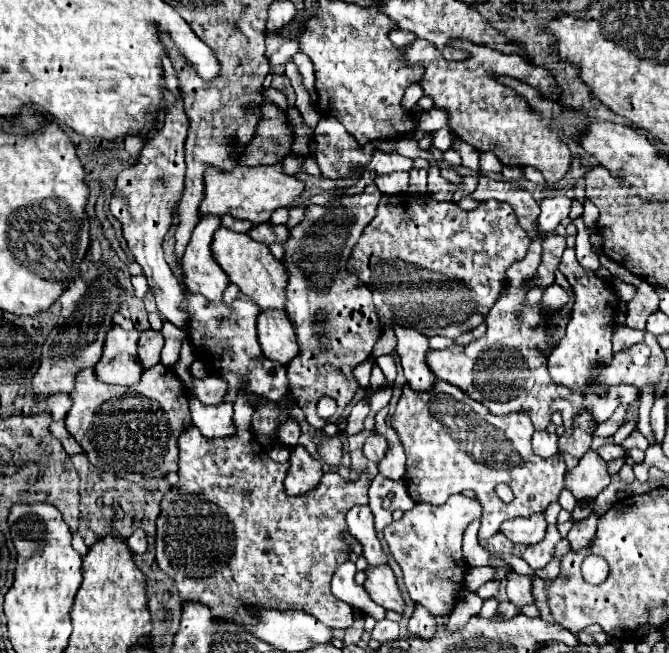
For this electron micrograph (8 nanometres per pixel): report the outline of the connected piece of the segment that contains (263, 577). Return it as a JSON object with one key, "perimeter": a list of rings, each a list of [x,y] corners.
{"perimeter":[[[241,390],[233,405],[234,409],[234,425],[236,426],[236,433],[232,438],[218,438],[218,440],[208,440],[200,434],[200,430],[196,430],[194,426],[188,426],[188,430],[184,430],[184,434],[178,438],[178,448],[180,448],[180,460],[178,460],[178,484],[164,494],[164,500],[160,502],[160,516],[156,522],[156,564],[162,572],[166,572],[178,586],[180,598],[186,600],[196,600],[204,606],[210,608],[212,616],[218,618],[230,618],[234,622],[248,622],[248,616],[244,612],[244,606],[256,606],[256,608],[272,608],[272,610],[304,610],[308,614],[312,614],[316,620],[320,620],[322,624],[330,626],[330,628],[350,628],[354,618],[352,618],[352,606],[348,606],[346,602],[340,602],[334,598],[332,590],[330,590],[330,580],[332,574],[336,570],[336,566],[340,562],[348,560],[348,550],[350,546],[344,544],[340,540],[340,536],[344,532],[348,532],[346,528],[346,512],[356,506],[356,504],[366,504],[368,502],[368,486],[370,486],[370,478],[364,474],[360,476],[356,482],[346,482],[340,474],[336,472],[324,473],[320,484],[308,494],[302,496],[288,496],[284,492],[284,476],[288,470],[288,464],[276,464],[266,456],[266,448],[252,436],[250,432],[250,420],[254,414],[252,404],[248,402],[248,396],[244,390]]]}

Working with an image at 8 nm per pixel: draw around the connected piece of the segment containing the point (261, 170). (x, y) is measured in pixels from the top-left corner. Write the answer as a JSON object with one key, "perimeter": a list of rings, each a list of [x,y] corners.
{"perimeter":[[[208,166],[204,172],[204,200],[200,202],[200,216],[202,214],[232,214],[234,218],[250,220],[252,224],[266,222],[270,214],[280,206],[292,206],[294,198],[300,196],[304,184],[298,182],[294,176],[282,172],[276,166],[256,166],[256,168],[242,168],[234,166],[232,170],[216,170]]]}

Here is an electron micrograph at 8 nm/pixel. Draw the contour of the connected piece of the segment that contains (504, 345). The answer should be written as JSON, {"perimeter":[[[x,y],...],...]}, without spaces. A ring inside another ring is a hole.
{"perimeter":[[[534,240],[528,248],[526,258],[514,262],[506,270],[506,282],[500,292],[500,298],[486,316],[488,332],[484,334],[484,338],[474,340],[468,346],[452,344],[446,350],[428,350],[426,354],[428,366],[438,378],[444,378],[446,382],[462,388],[470,398],[480,400],[496,416],[520,410],[528,412],[534,430],[546,430],[552,412],[562,414],[566,430],[572,430],[574,418],[582,412],[591,414],[597,423],[604,422],[612,416],[619,405],[633,402],[638,397],[639,390],[632,385],[619,384],[611,386],[610,390],[602,395],[596,395],[590,384],[598,376],[598,370],[594,370],[590,382],[580,392],[572,392],[566,386],[558,386],[550,380],[550,374],[546,370],[548,344],[544,330],[558,324],[556,312],[546,314],[538,306],[522,306],[524,300],[522,284],[536,272],[540,264],[540,250],[542,250],[540,240]]]}

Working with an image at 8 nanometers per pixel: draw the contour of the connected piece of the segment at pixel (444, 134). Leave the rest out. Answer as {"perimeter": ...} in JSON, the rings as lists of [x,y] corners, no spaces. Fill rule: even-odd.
{"perimeter":[[[442,128],[438,132],[432,132],[430,136],[432,136],[432,146],[438,148],[438,150],[442,150],[442,152],[448,150],[450,144],[454,142],[454,138],[456,138],[456,136],[452,136],[452,132],[448,128]]]}

